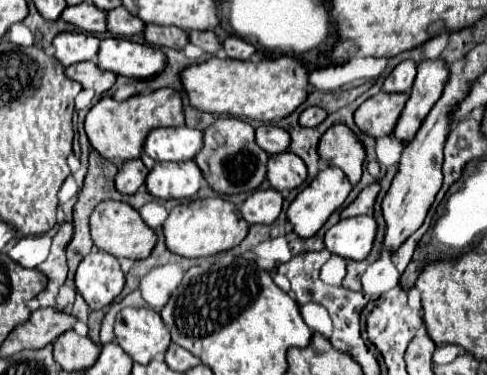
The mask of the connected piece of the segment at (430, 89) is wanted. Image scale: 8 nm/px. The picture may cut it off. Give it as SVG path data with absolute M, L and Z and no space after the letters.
M423 59L417 65L417 77L411 89L411 97L397 121L395 135L401 141L411 141L417 133L421 121L433 109L435 101L443 95L443 85L447 85L447 77L451 75L445 59Z

